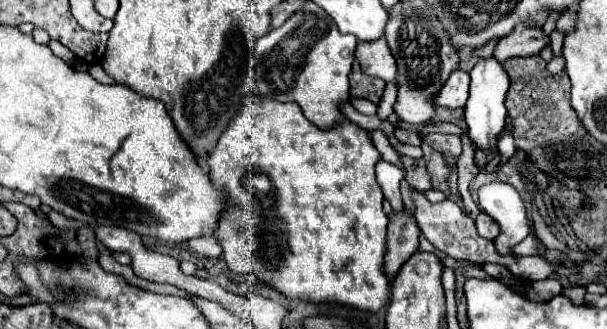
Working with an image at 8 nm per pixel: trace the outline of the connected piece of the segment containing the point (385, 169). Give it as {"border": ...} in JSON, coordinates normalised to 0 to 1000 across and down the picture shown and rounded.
{"border":[[[628,483],[618,508],[618,526],[621,526],[621,550],[634,587],[634,605],[644,617],[647,641],[664,641],[667,623],[664,623],[664,605],[657,587],[657,556],[664,544],[664,520]]]}

